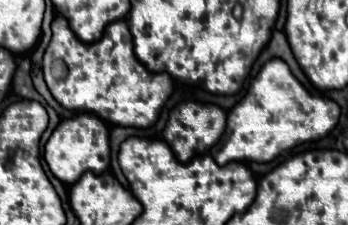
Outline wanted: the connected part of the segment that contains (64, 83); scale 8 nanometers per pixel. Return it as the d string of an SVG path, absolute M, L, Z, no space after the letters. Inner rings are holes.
M56 16L52 22L52 40L44 52L42 72L54 100L64 108L92 112L108 124L134 128L152 126L174 88L172 76L168 72L152 74L148 68L144 68L144 64L136 60L132 34L124 20L108 24L102 40L84 44L74 36L68 20L64 16ZM54 60L62 60L68 70L62 78L52 74Z

